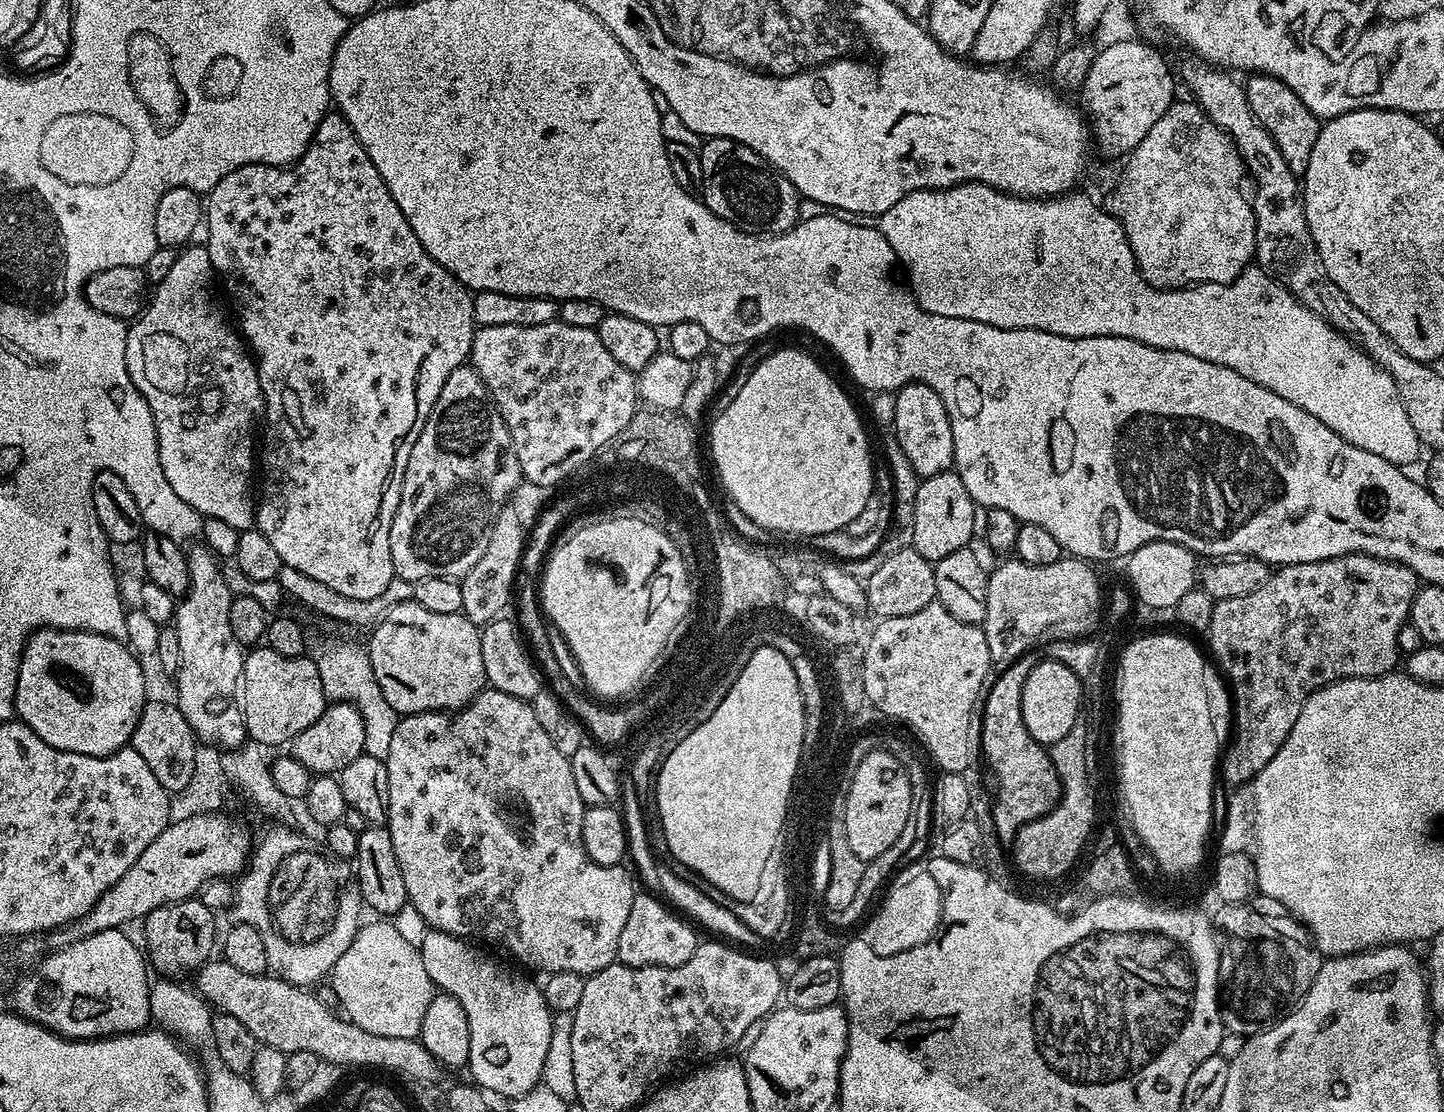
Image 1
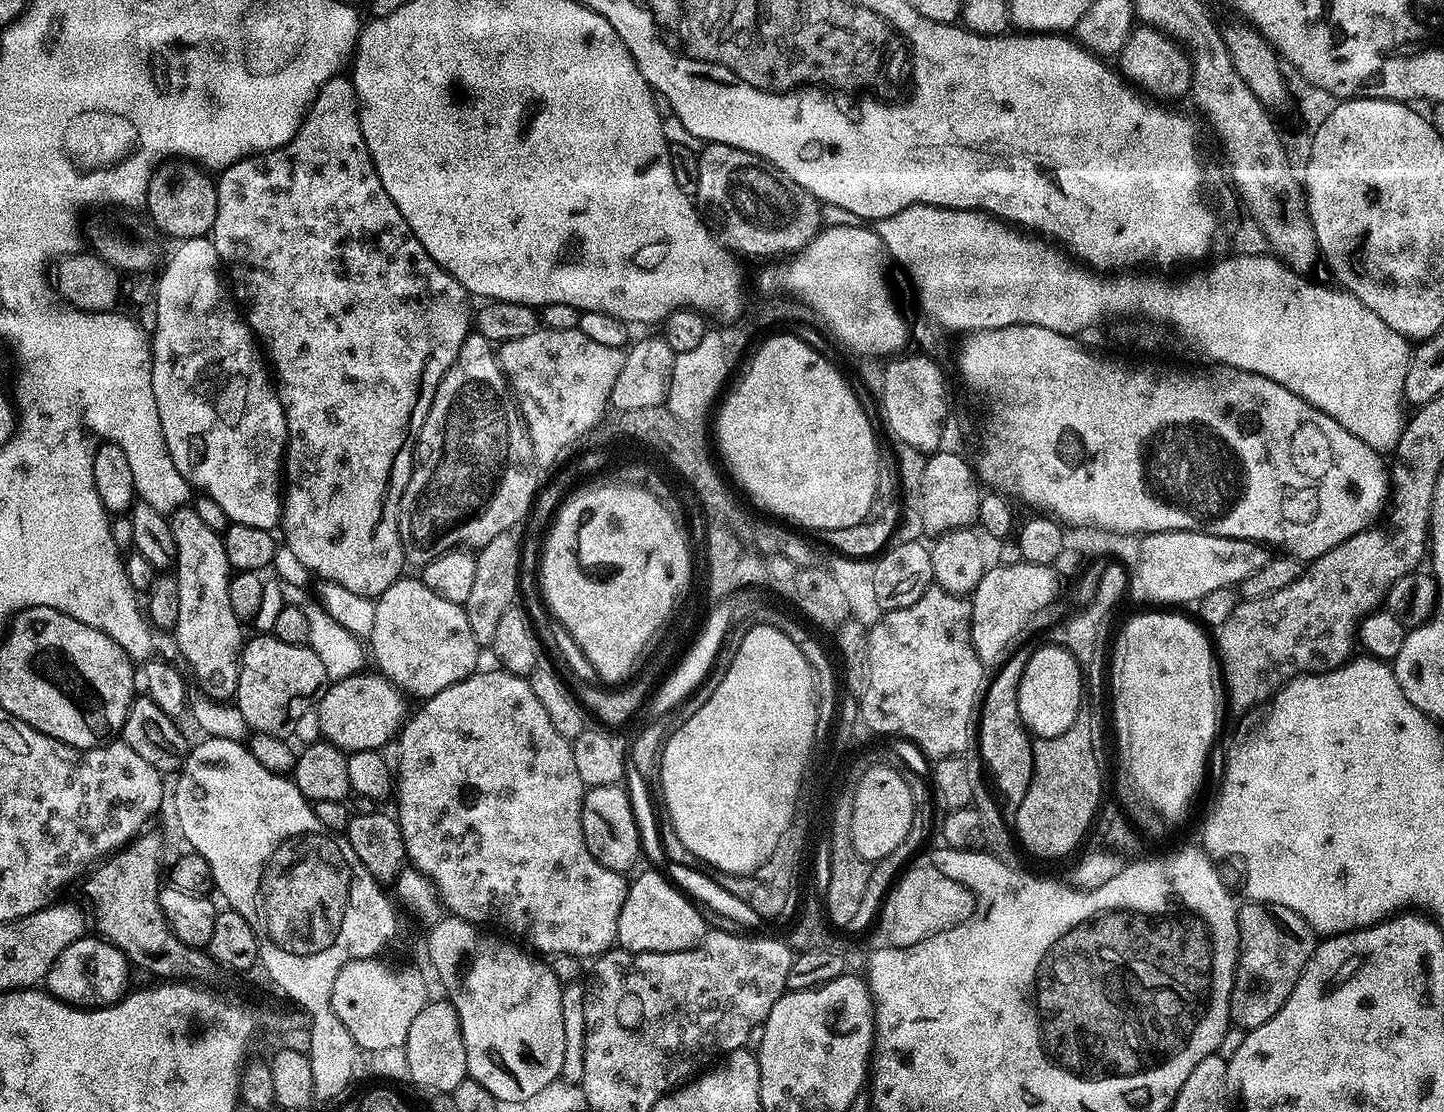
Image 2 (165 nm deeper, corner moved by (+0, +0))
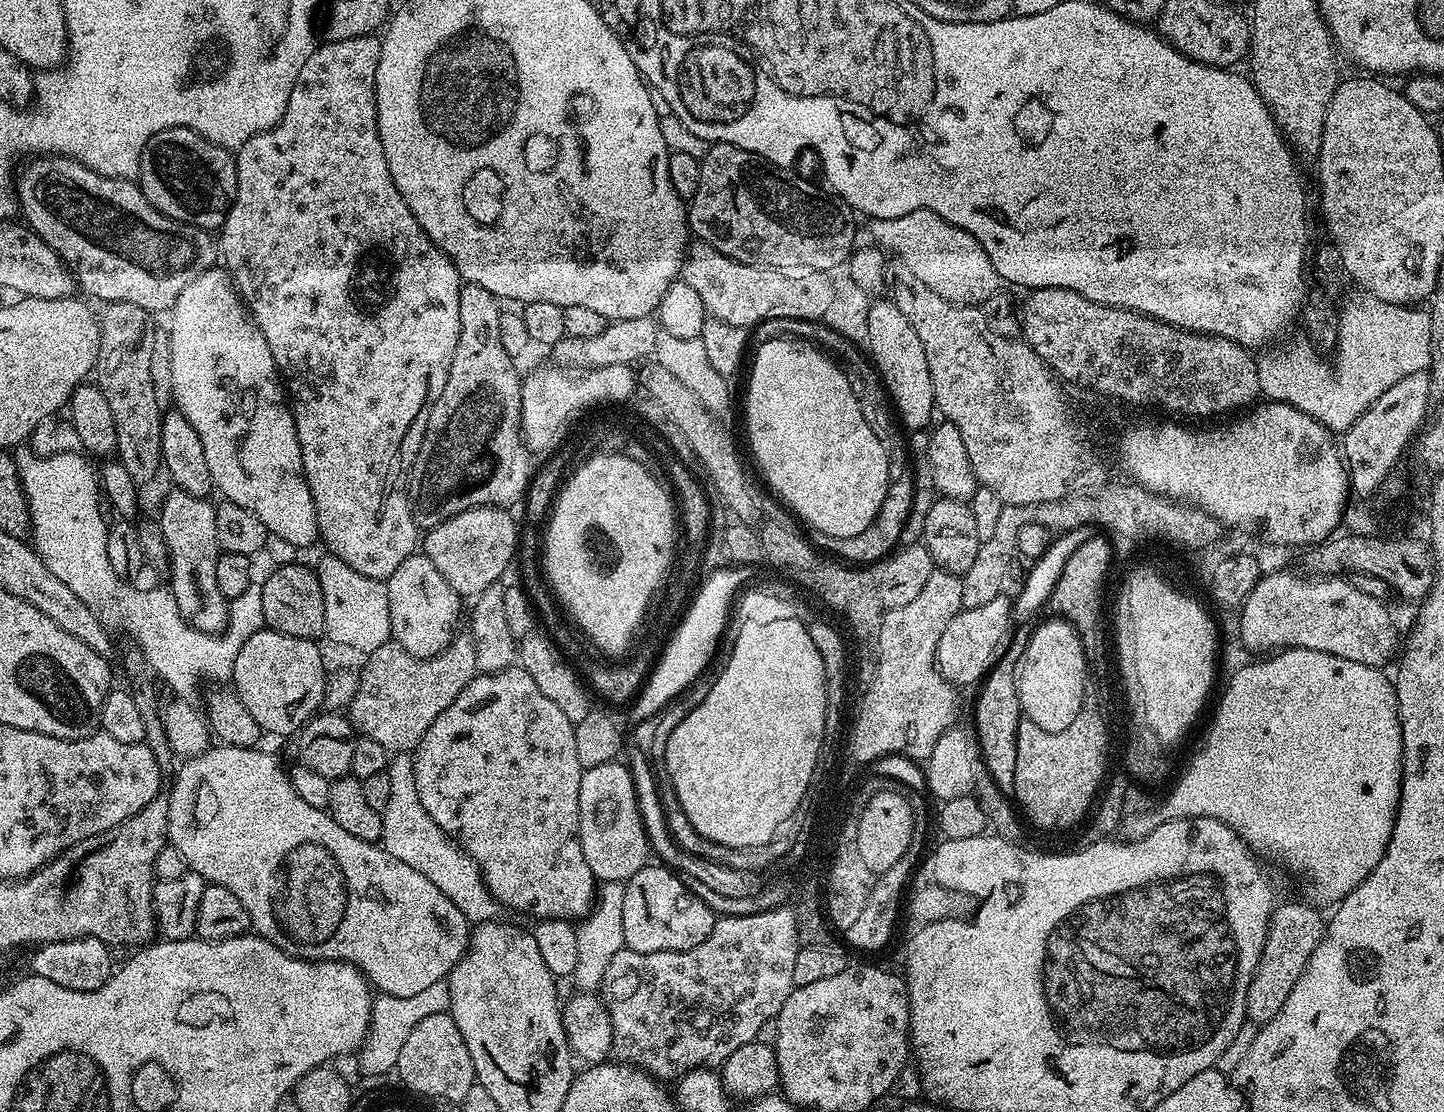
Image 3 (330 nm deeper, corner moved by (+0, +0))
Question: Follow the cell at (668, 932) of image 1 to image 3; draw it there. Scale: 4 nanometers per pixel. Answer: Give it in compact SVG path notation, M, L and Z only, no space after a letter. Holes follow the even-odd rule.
M649 863L624 884L622 930L624 931L624 947L630 950L638 950L642 954L690 950L706 942L706 938L710 938L710 930L714 930L717 919L717 913L712 911L702 898L692 892L691 887L675 871L659 863Z

